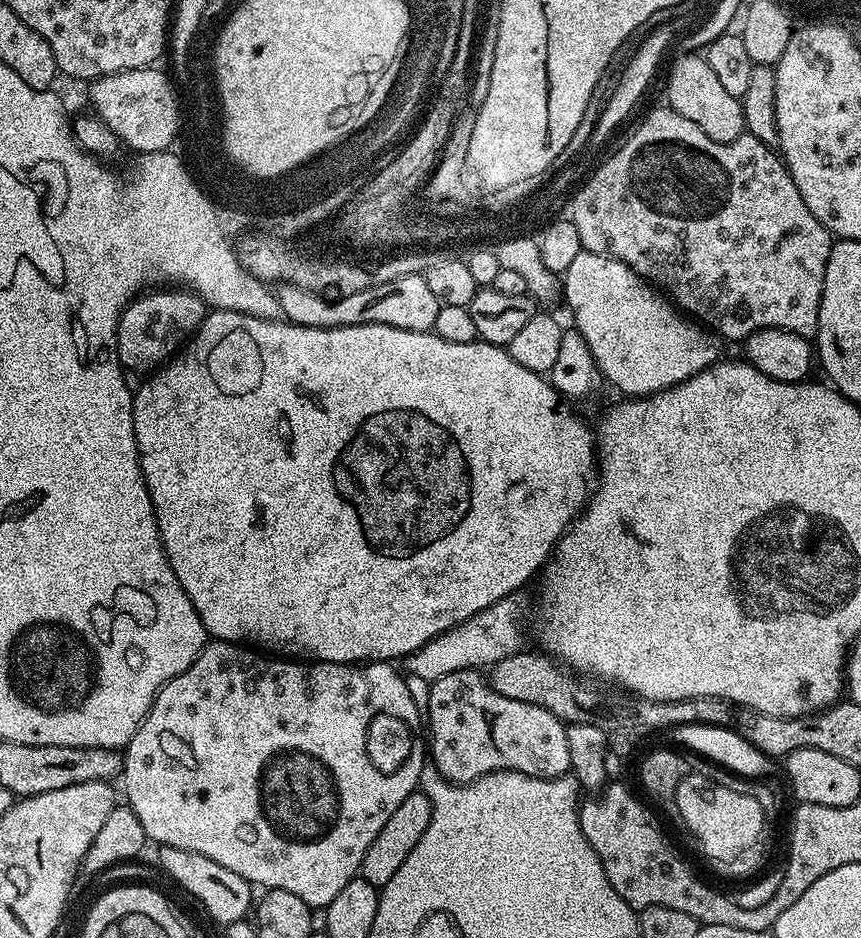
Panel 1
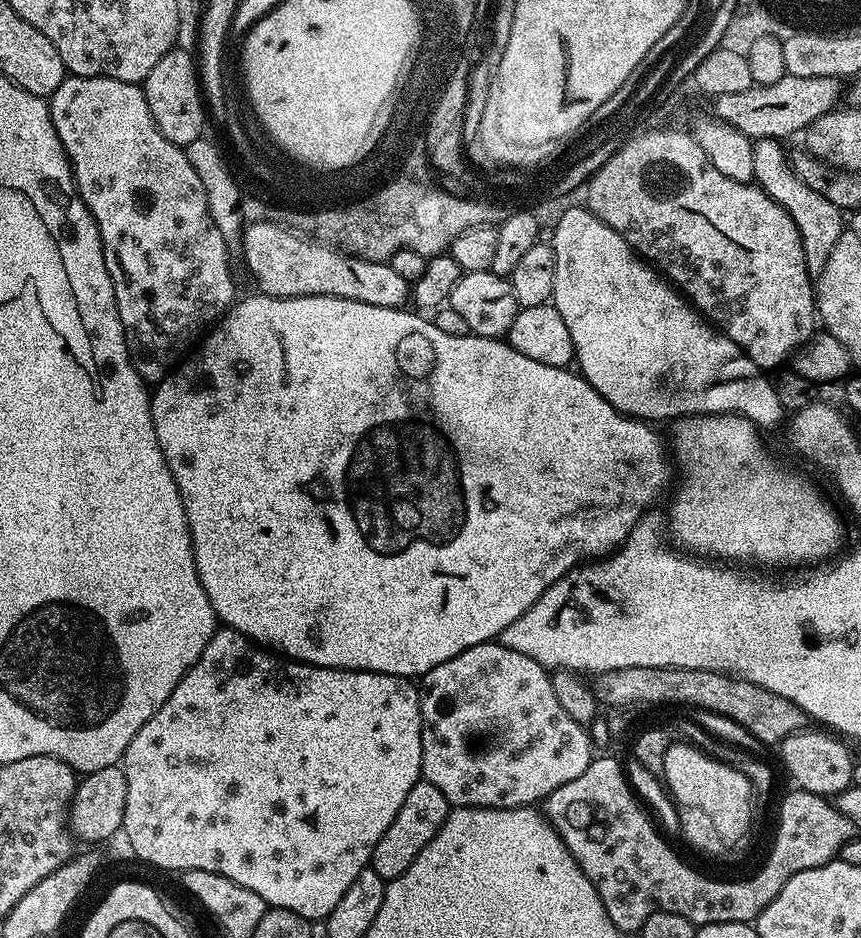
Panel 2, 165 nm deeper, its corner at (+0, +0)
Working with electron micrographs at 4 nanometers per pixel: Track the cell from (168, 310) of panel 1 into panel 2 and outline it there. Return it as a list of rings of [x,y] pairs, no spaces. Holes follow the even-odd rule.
[[[69,75],[60,83],[58,90],[54,90],[54,94],[50,98],[50,107],[54,130],[62,142],[64,153],[67,154],[68,160],[72,163],[72,174],[76,177],[76,191],[80,193],[81,200],[90,210],[90,214],[96,220],[100,231],[100,241],[104,247],[104,257],[106,258],[106,270],[110,274],[110,282],[114,286],[114,298],[118,306],[124,337],[128,343],[128,357],[132,360],[134,370],[139,374],[140,379],[155,386],[173,368],[177,367],[178,361],[189,351],[188,343],[196,335],[199,337],[209,326],[215,325],[233,303],[232,274],[228,270],[228,260],[224,257],[226,241],[208,214],[208,199],[204,194],[200,175],[188,160],[185,149],[165,138],[152,121],[148,103],[144,98],[144,90],[140,84],[118,82],[114,78],[106,78],[105,76]]]

